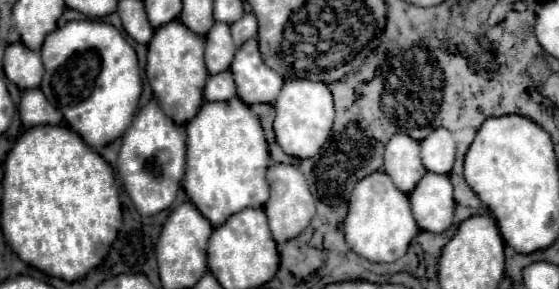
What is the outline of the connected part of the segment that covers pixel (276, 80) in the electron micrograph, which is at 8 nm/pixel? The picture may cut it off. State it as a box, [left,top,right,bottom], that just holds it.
[231,39,283,105]

